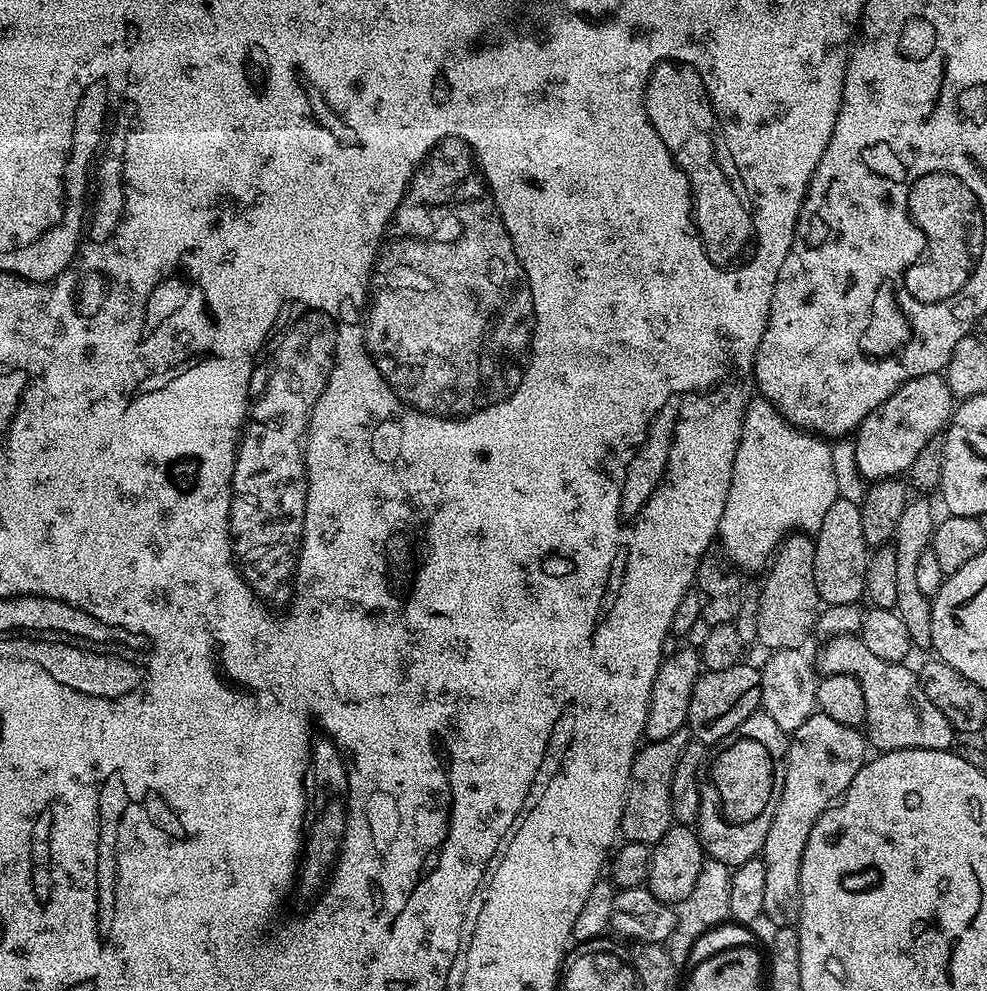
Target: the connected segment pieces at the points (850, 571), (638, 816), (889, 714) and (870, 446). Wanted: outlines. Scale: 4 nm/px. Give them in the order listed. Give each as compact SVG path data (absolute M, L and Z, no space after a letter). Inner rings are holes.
M837 498L826 510L822 526L814 533L814 582L825 605L854 604L865 595L865 582L870 557L870 546L864 540L860 505ZM860 596L860 597L859 597Z
M681 730L661 740L648 740L637 751L628 779L628 793L624 795L624 809L620 819L620 832L625 841L634 844L654 845L672 827L672 779L674 766L684 747L690 743L687 731Z
M859 635L836 636L832 640L823 641L819 645L820 653L814 656L814 668L824 676L834 674L850 674L858 683L866 702L866 718L864 724L866 740L881 753L897 752L903 748L929 748L930 750L949 751L952 743L958 739L958 733L951 722L944 717L926 698L920 685L919 675L907 667L907 663L886 662L877 658L870 650L866 650L863 639Z
M931 372L919 376L894 390L894 394L886 398L886 402L879 404L860 423L855 433L857 466L864 480L875 482L907 473L921 450L945 431L953 411L954 397L950 394L950 386L941 373Z

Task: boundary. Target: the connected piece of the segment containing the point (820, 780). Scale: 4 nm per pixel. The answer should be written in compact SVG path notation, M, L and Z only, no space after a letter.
M813 714L798 731L791 733L788 745L788 759L782 772L780 801L776 807L774 818L770 822L770 830L766 834L766 842L762 859L766 866L766 895L762 901L764 916L776 928L790 928L799 925L802 894L800 893L800 871L802 870L802 854L806 850L806 842L810 838L810 830L814 822L827 808L839 801L844 791L854 782L854 774L866 762L864 756L866 740L855 728L847 728L842 722L834 722L834 718L823 714Z

